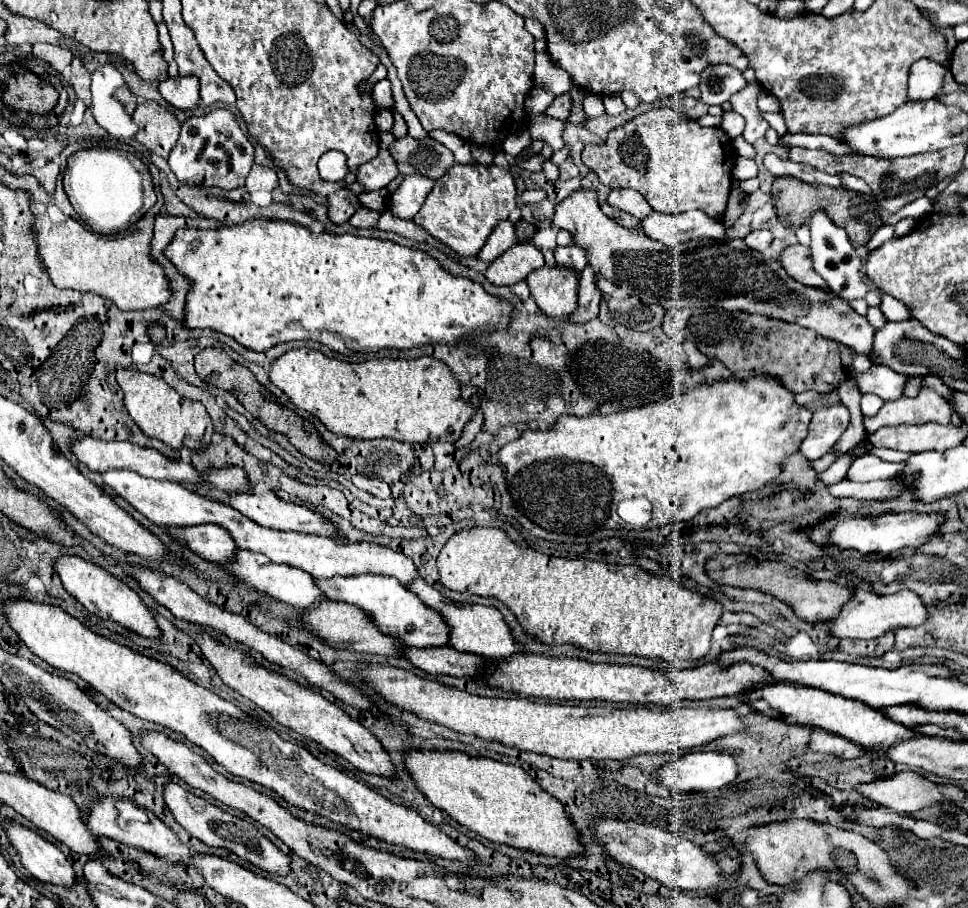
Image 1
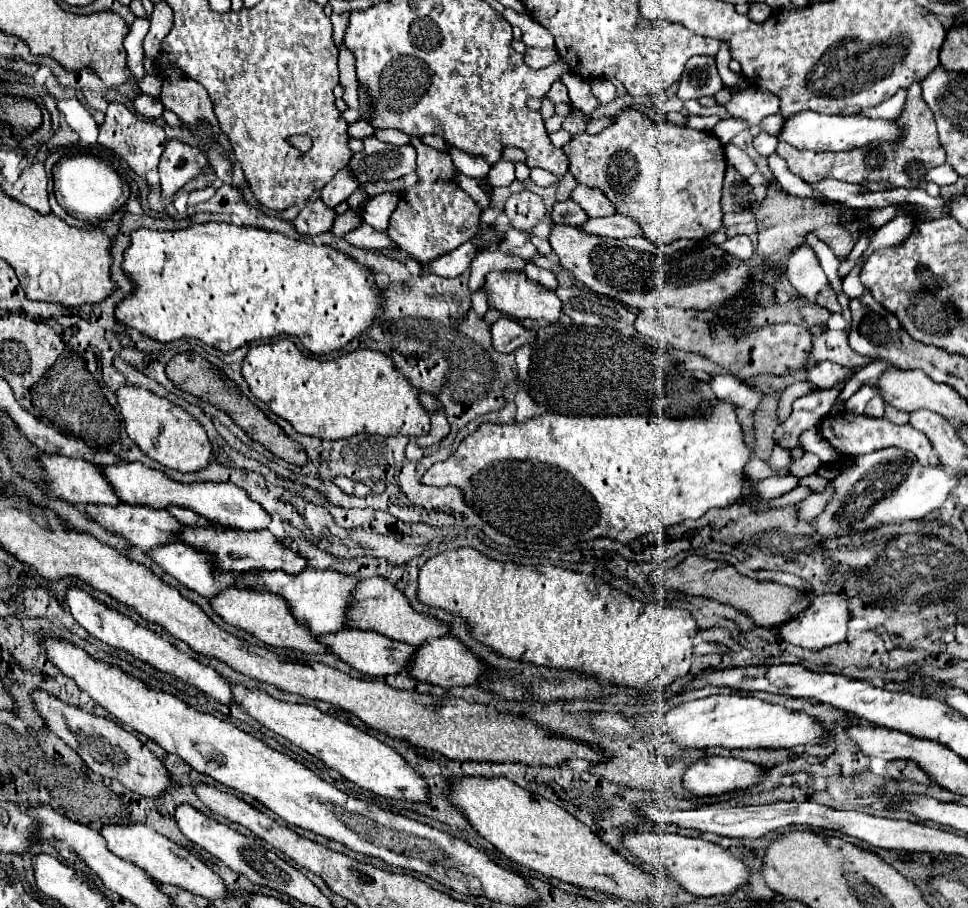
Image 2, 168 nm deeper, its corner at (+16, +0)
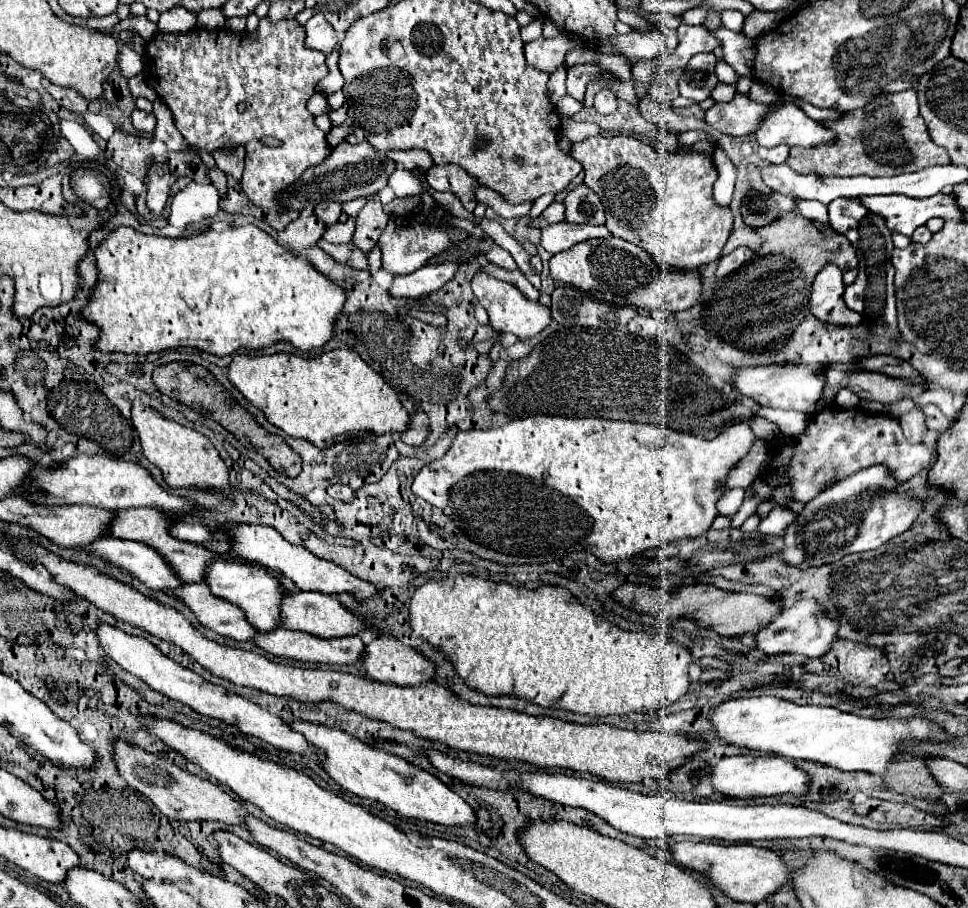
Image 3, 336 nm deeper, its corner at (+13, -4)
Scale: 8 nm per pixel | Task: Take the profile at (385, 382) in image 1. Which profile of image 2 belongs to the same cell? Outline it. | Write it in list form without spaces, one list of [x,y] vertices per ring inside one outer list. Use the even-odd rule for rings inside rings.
[[[282,339],[276,343],[266,343],[252,347],[242,363],[242,375],[250,387],[250,391],[264,401],[276,415],[284,417],[294,425],[298,433],[320,437],[328,441],[348,439],[358,433],[394,437],[394,435],[408,435],[420,437],[428,435],[430,429],[430,413],[420,405],[418,389],[396,369],[392,359],[388,359],[380,351],[372,349],[358,349],[340,359],[332,361],[318,361],[306,357],[290,339]]]

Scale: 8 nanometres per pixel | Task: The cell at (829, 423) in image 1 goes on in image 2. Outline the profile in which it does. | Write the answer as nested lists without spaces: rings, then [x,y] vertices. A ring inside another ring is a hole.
[[[778,445],[774,447],[774,451],[772,451],[772,457],[770,457],[770,461],[768,461],[772,467],[776,467],[776,469],[782,469],[782,467],[786,467],[788,463],[790,463],[790,451],[788,449],[780,449]]]

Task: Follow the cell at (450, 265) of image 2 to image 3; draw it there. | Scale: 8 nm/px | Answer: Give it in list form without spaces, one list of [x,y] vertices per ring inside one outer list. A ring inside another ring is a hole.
[[[441,263],[441,265],[425,265],[409,275],[397,275],[389,287],[391,297],[405,297],[405,299],[419,299],[429,293],[439,291],[453,275],[457,273],[455,263]]]

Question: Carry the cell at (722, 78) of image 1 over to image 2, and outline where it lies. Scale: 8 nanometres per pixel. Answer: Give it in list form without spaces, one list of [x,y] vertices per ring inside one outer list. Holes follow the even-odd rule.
[[[690,57],[686,63],[686,69],[680,77],[680,87],[678,87],[678,97],[682,101],[688,99],[700,99],[706,95],[716,95],[724,87],[716,61],[712,57]]]

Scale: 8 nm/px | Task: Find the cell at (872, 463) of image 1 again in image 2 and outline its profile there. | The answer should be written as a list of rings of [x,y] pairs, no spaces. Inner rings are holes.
[[[828,483],[824,491],[820,493],[812,493],[808,499],[804,499],[802,503],[798,503],[798,517],[804,519],[804,521],[812,521],[816,519],[824,509],[826,505],[834,499],[836,491],[834,491],[834,485]]]

